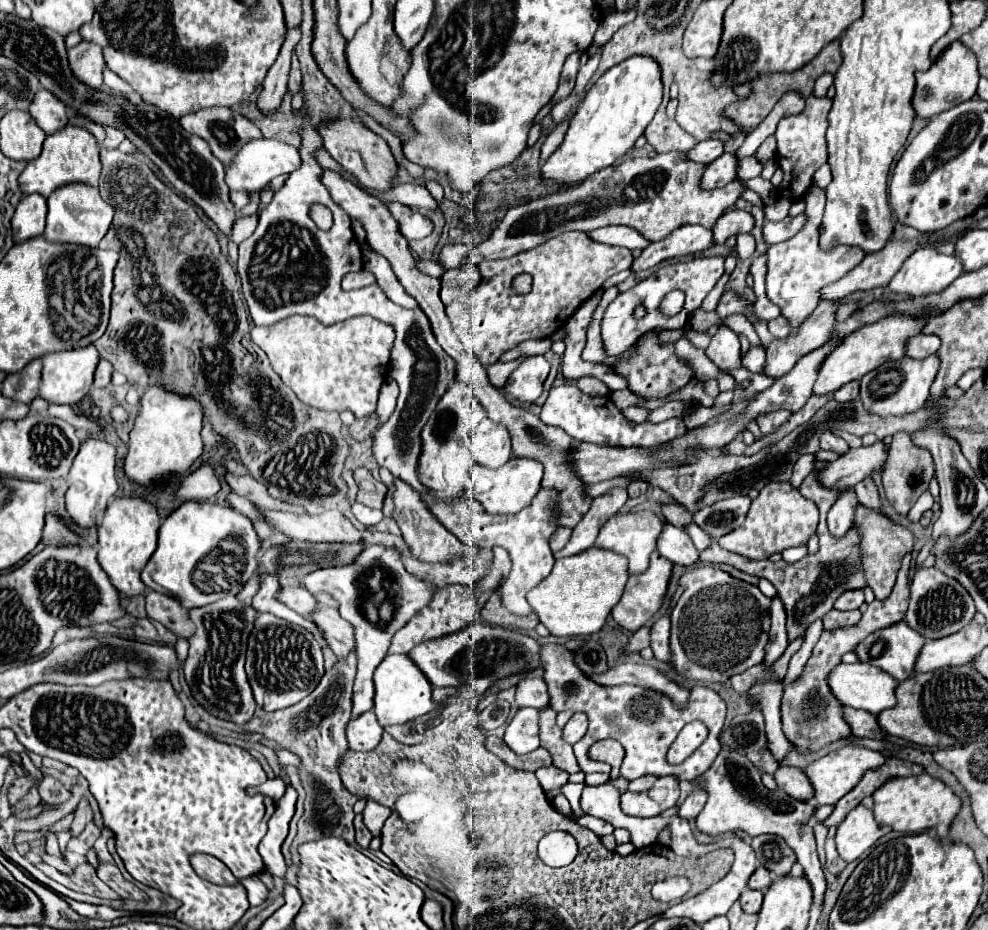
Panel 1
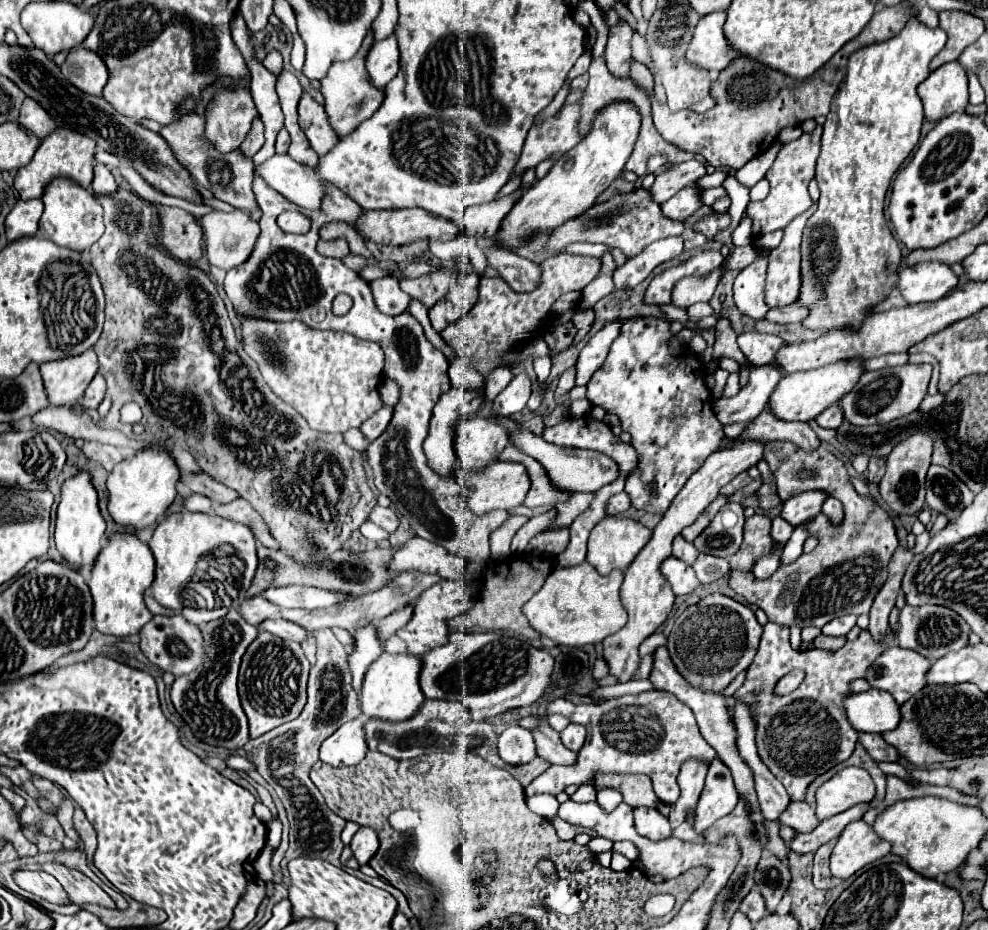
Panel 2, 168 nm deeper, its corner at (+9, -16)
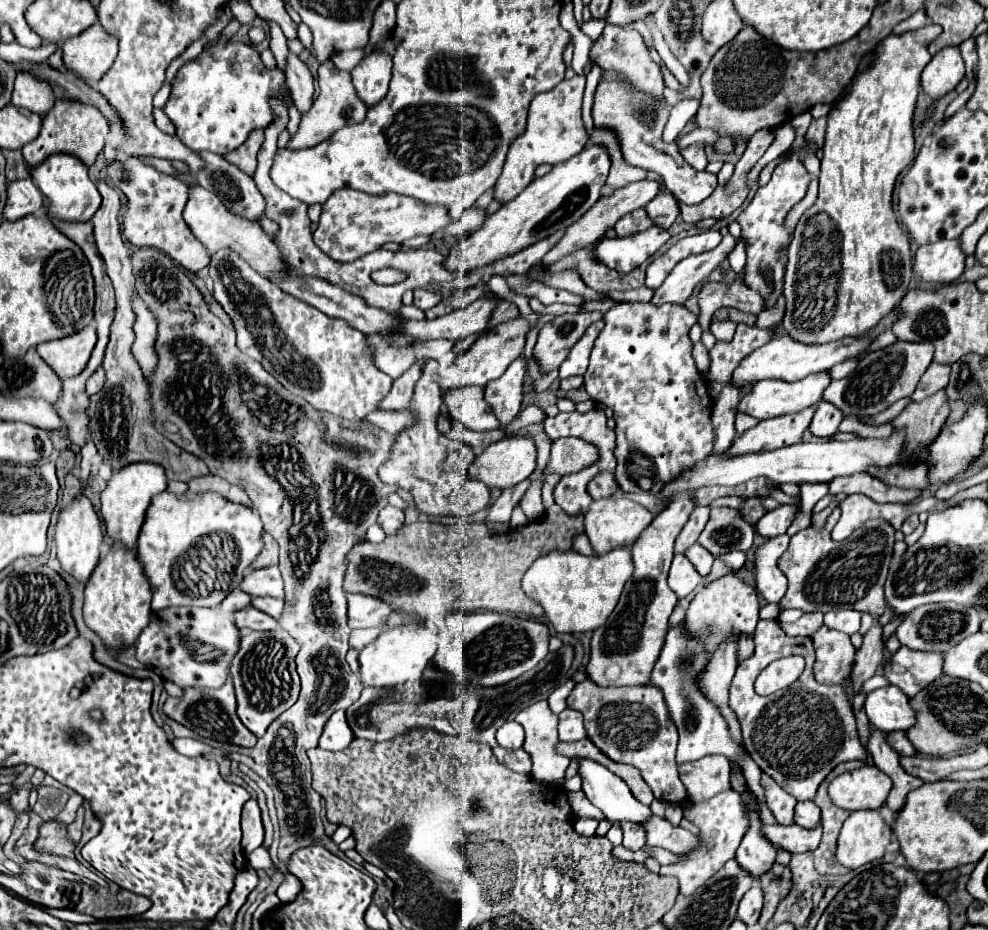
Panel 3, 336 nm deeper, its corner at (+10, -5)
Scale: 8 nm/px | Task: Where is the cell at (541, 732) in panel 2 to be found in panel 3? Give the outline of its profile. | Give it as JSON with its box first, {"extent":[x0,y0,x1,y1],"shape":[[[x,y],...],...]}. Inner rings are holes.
{"extent":[574,757,652,823],"shape":[[[574,757],[578,765],[578,773],[582,779],[582,791],[590,799],[592,805],[596,805],[608,821],[634,821],[644,823],[652,811],[650,807],[642,805],[634,795],[630,793],[624,779],[608,771],[604,765],[586,759],[586,757]]]}

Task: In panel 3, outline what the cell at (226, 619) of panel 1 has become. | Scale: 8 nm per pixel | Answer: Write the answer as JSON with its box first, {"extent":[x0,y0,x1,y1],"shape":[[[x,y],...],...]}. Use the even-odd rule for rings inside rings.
{"extent":[162,679,256,747],"shape":[[[232,679],[220,687],[220,689],[184,689],[182,697],[168,697],[162,711],[176,719],[178,723],[186,725],[200,737],[224,741],[224,743],[234,743],[242,747],[254,747],[256,745],[256,735],[248,733],[244,723],[236,717],[236,695],[234,695],[234,685]]]}

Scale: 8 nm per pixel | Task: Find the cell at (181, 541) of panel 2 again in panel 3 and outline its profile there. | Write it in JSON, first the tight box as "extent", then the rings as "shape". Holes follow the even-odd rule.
{"extent":[136,491,262,611],"shape":[[[164,491],[156,495],[146,511],[146,521],[142,525],[140,539],[136,545],[138,559],[146,569],[154,593],[152,611],[160,611],[172,605],[218,607],[220,601],[224,601],[224,597],[240,585],[240,581],[244,579],[244,569],[258,557],[262,549],[260,537],[262,537],[262,521],[258,513],[250,507],[230,503],[216,493],[188,491],[184,495],[174,495]],[[200,543],[212,553],[212,559],[218,563],[216,589],[206,597],[200,595],[196,581],[192,581],[184,571],[184,557],[194,545]]]}

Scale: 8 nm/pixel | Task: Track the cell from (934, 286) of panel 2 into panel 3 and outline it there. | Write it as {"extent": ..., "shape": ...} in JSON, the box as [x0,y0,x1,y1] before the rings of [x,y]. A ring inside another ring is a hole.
{"extent":[912,239,964,283],"shape":[[[956,239],[922,245],[914,255],[912,269],[924,283],[952,283],[964,271],[964,253]]]}

